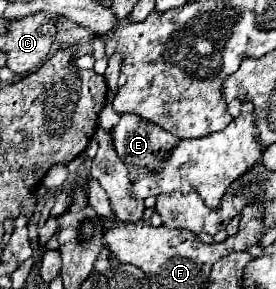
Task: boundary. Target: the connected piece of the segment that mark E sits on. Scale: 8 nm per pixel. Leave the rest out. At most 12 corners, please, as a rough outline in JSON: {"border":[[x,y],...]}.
{"border":[[123,114],[111,128],[127,166],[155,168],[177,136]]}

